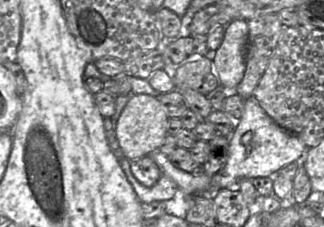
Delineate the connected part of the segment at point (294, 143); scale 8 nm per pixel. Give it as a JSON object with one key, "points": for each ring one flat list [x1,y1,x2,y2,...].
{"points":[[256,98,245,99,242,116,229,136,229,155,223,169,211,176,211,190,229,189,242,179,268,177,284,166,299,160,307,151,305,144,294,134,281,128,260,106]]}

